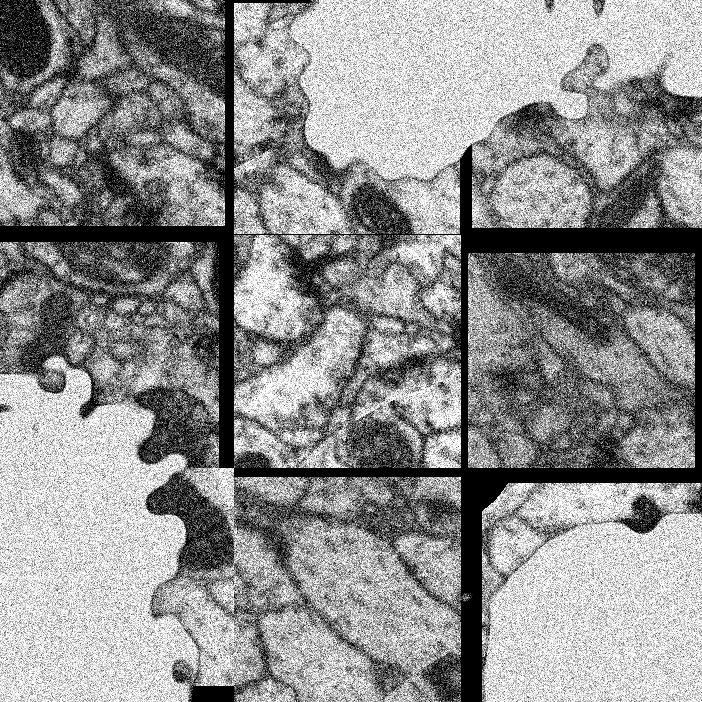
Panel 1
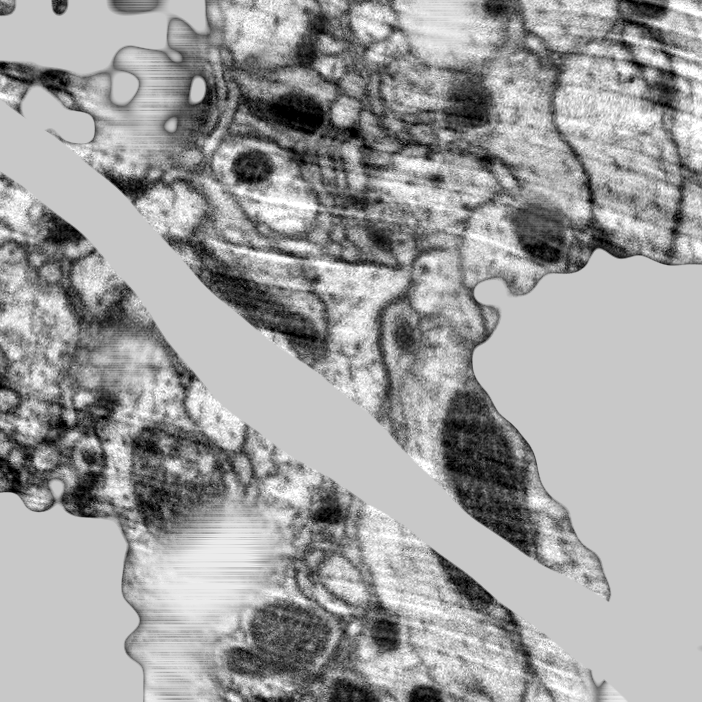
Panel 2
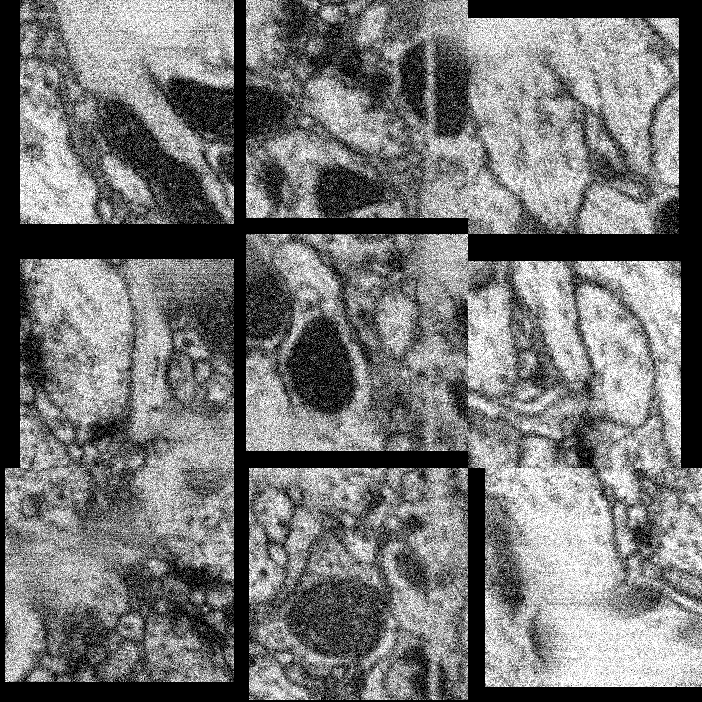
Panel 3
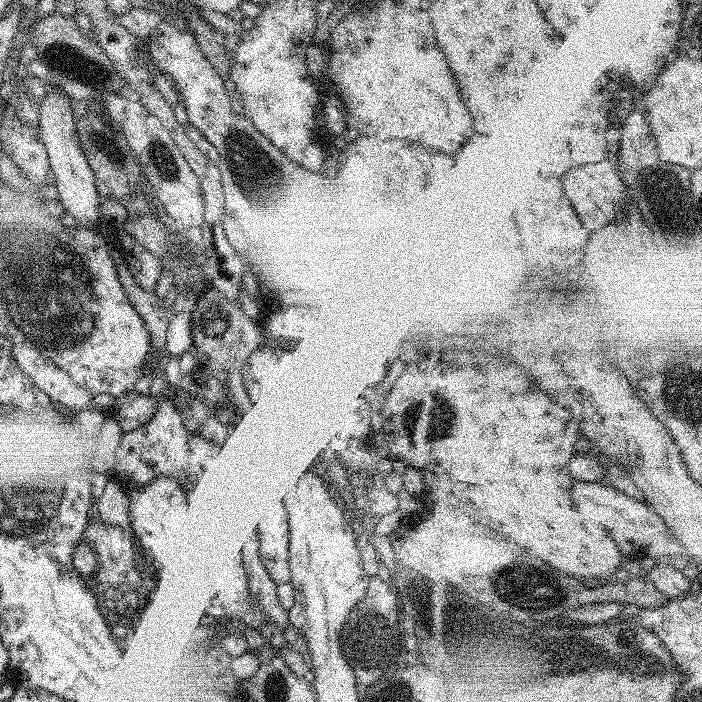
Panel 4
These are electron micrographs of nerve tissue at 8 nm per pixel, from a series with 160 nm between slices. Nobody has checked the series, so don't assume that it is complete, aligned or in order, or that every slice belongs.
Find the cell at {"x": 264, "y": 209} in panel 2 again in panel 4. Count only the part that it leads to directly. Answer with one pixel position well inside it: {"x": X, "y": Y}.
{"x": 165, "y": 169}

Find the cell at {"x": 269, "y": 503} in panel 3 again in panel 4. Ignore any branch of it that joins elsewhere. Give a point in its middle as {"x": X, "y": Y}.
{"x": 160, "y": 446}

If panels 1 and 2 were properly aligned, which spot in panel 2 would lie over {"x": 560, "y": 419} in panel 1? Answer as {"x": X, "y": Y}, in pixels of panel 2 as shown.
{"x": 395, "y": 280}

